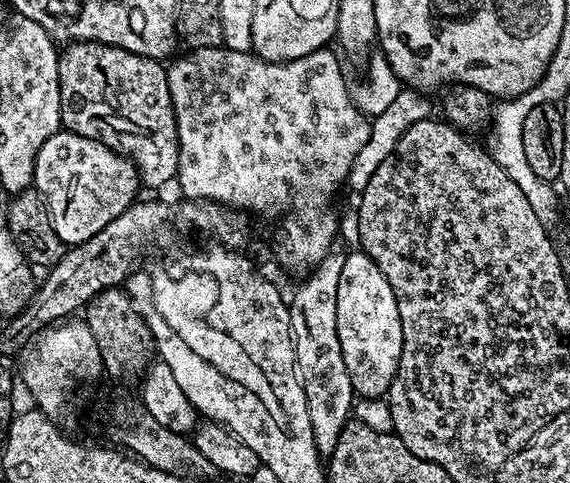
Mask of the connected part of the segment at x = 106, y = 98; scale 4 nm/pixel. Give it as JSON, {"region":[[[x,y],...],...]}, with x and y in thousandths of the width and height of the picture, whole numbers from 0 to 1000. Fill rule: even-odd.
{"region":[[[142,83],[125,87],[116,93],[118,101],[109,101],[104,120],[104,244],[109,263],[121,273],[133,273],[149,286],[163,286],[177,294],[184,304],[195,306],[200,315],[209,315],[225,331],[232,331],[244,350],[244,369],[253,383],[265,389],[279,389],[284,381],[293,381],[309,371],[314,354],[314,271],[307,251],[307,222],[296,195],[296,170],[293,168],[293,141],[281,126],[265,124],[247,112],[233,112],[226,104],[212,104],[196,91],[174,91],[168,83]]]}

